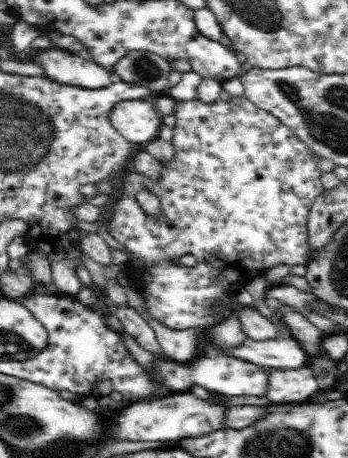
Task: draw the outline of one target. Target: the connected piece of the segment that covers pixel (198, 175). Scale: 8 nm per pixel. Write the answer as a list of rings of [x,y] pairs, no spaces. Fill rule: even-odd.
[[[232,97],[230,100],[218,100],[211,104],[206,104],[198,98],[188,101],[176,102],[174,117],[176,117],[176,127],[173,128],[174,136],[171,144],[175,149],[175,156],[171,162],[166,162],[161,173],[161,180],[152,180],[144,174],[130,169],[123,177],[117,180],[117,185],[120,186],[118,192],[113,196],[115,202],[107,207],[110,215],[107,218],[104,226],[116,241],[119,241],[126,247],[126,251],[130,253],[129,272],[127,273],[132,282],[135,283],[135,288],[140,294],[145,293],[143,296],[143,305],[150,315],[157,319],[162,325],[169,327],[172,330],[192,329],[192,327],[208,328],[216,324],[220,317],[212,314],[212,305],[216,301],[221,301],[220,313],[224,307],[228,307],[232,303],[232,297],[248,283],[248,279],[256,276],[262,276],[265,272],[272,267],[276,267],[278,263],[286,263],[286,265],[305,265],[308,263],[312,255],[311,247],[309,244],[308,234],[308,214],[313,206],[314,200],[325,190],[321,175],[323,172],[318,168],[318,156],[312,154],[311,149],[304,143],[287,125],[284,125],[270,114],[256,107],[248,98]],[[147,187],[153,191],[162,202],[161,213],[163,213],[163,220],[156,222],[152,216],[148,216],[138,202],[136,202],[135,195],[142,189]],[[184,254],[192,254],[197,258],[197,265],[192,268],[185,266],[176,266],[174,262],[178,257]]]

